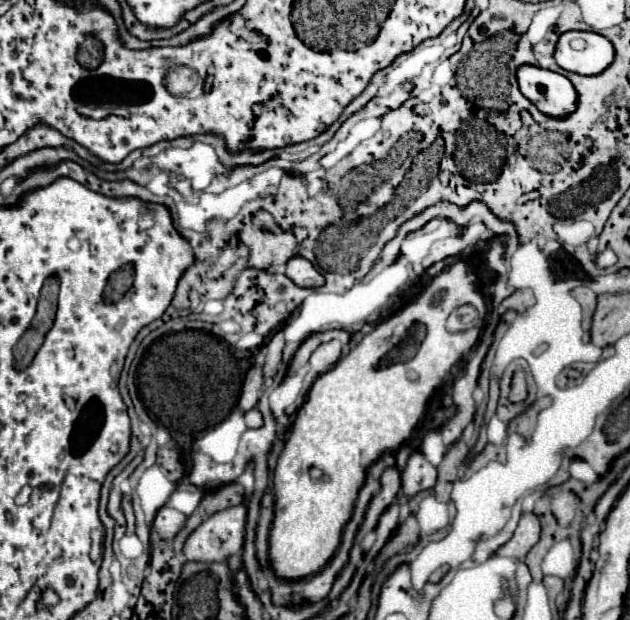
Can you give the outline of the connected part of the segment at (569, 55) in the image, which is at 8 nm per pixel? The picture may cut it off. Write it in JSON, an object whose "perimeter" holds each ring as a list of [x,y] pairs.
{"perimeter":[[[565,32],[555,50],[555,60],[563,70],[583,76],[601,74],[613,58],[613,44],[595,32]]]}

